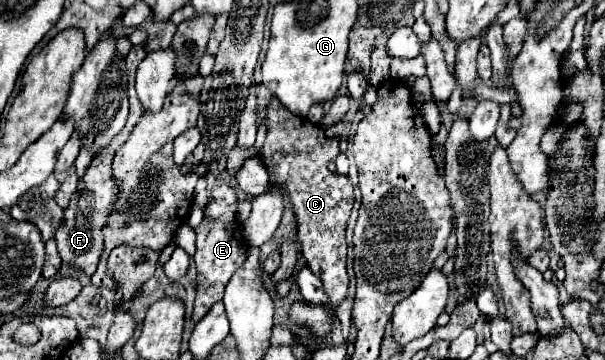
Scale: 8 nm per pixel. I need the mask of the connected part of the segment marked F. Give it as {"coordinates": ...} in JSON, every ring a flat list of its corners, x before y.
{"coordinates":[[133,46,131,52,125,56,125,66,127,66,127,76,129,76,129,90,131,90,131,106,129,106,129,120,125,124,125,128,115,136,113,144,109,144,109,148,105,148,105,152,101,152,101,156,95,156,91,160,91,164,87,166,85,174,79,178,79,184,77,184,77,192,73,194,73,200,69,202,69,208,65,208,65,218,63,218,63,224,57,228,55,232,55,240,57,240,57,248,59,248,59,254,63,258,63,262,67,262,71,268,75,270,83,270,87,274,93,274,97,270,97,264,99,264,99,258,103,254,103,228,109,220,109,216,113,214,113,204,117,202,117,196,119,196,119,184,113,176,113,156,115,152,125,144,125,140,129,138,131,130,135,128,135,124,139,122,141,114,143,114,143,108,137,100,137,94,135,94,135,88,133,88,133,78,135,78,135,70,137,70,137,64,147,56,147,50,145,46]]}

